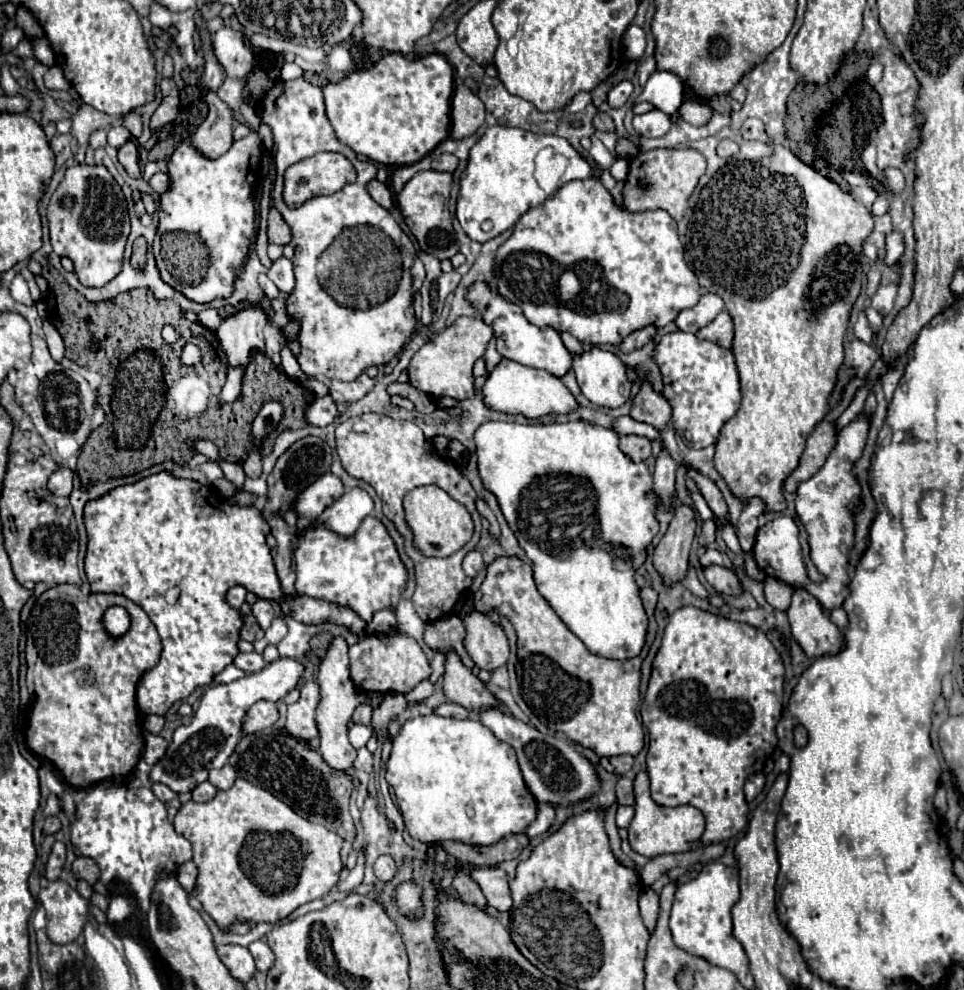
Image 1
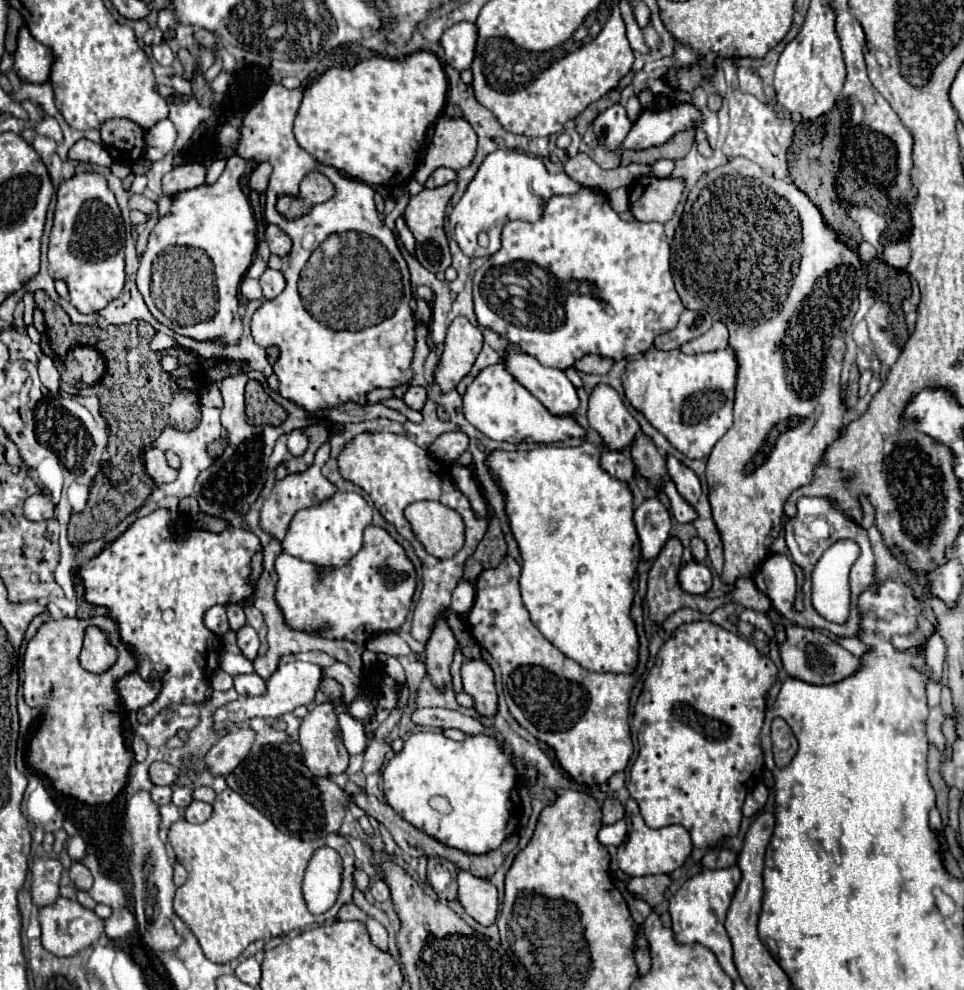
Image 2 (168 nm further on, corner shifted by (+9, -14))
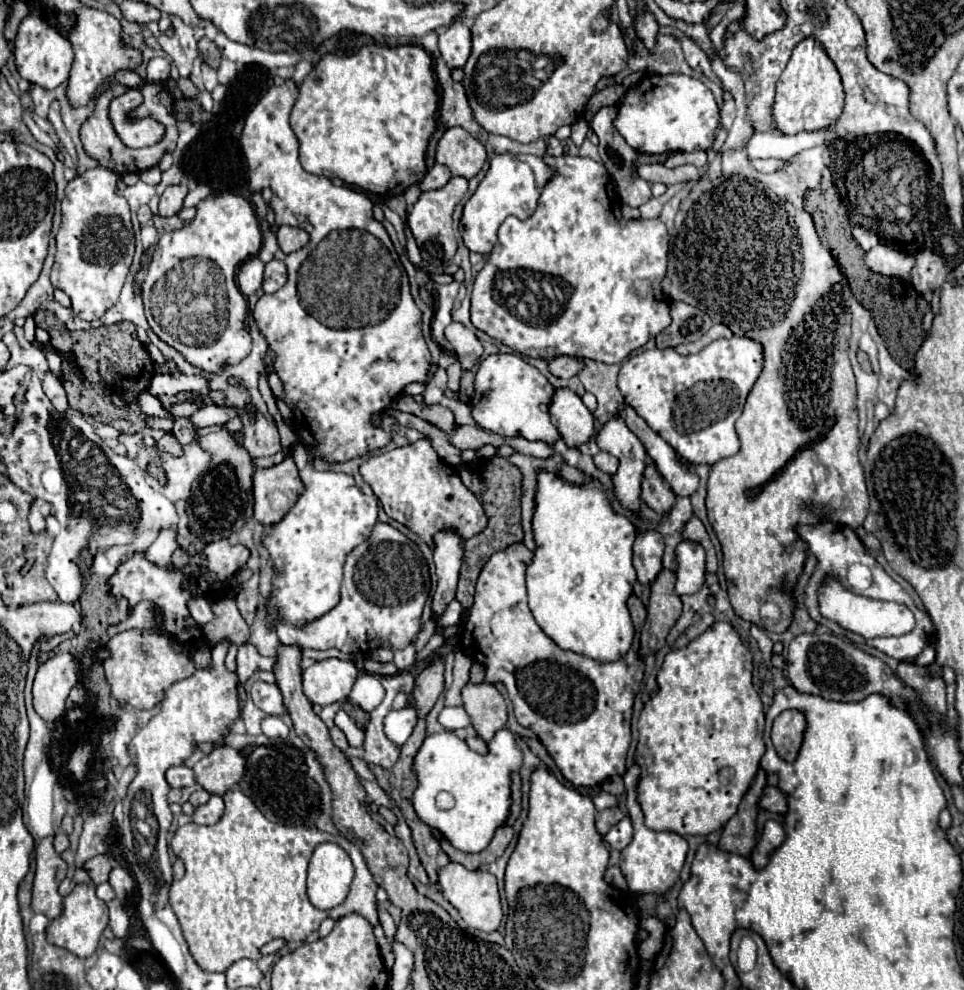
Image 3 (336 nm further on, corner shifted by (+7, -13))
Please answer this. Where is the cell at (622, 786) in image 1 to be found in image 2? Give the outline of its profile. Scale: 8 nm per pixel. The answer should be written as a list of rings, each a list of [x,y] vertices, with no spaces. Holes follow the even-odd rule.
[[[615,797],[605,799],[605,803],[603,803],[603,819],[601,819],[603,825],[611,825],[611,823],[623,819],[623,817],[625,817],[623,805]]]

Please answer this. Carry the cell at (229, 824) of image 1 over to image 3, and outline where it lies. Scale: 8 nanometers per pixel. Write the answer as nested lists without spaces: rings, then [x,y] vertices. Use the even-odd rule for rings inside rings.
[[[239,790],[223,794],[223,818],[213,826],[189,822],[177,828],[171,850],[185,862],[185,876],[171,884],[169,904],[181,920],[183,936],[195,962],[205,972],[227,972],[241,958],[259,960],[259,948],[273,938],[303,942],[325,918],[361,914],[377,924],[377,884],[369,874],[359,848],[343,836],[333,836],[317,828],[281,826],[269,822],[259,808]],[[335,842],[351,858],[355,878],[345,902],[331,910],[317,910],[305,894],[307,864],[317,844]]]

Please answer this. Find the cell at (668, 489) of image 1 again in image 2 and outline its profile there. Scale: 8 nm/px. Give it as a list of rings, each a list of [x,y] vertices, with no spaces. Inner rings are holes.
[[[647,499],[635,511],[635,527],[641,543],[641,557],[655,559],[669,539],[671,515],[659,499]]]

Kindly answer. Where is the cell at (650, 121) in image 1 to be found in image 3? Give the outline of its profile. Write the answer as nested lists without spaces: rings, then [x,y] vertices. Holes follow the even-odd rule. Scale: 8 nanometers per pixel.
[[[647,74],[637,86],[627,90],[615,118],[615,128],[625,138],[625,142],[633,150],[647,154],[707,150],[715,140],[717,124],[719,110],[711,90],[703,82],[681,74]]]

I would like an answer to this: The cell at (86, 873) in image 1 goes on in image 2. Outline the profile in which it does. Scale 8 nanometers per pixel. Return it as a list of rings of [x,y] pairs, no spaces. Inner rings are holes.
[[[73,863],[71,869],[69,869],[69,877],[71,877],[71,883],[77,889],[89,891],[91,885],[93,885],[93,875],[91,875],[91,871],[83,863]]]

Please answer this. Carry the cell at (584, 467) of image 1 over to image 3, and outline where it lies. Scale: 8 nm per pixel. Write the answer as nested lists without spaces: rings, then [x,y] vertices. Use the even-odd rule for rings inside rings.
[[[545,468],[537,470],[537,492],[535,492],[535,518],[533,518],[533,538],[535,538],[535,556],[533,556],[533,562],[529,564],[527,568],[527,592],[529,592],[529,608],[539,624],[539,628],[563,650],[571,650],[571,652],[577,652],[577,654],[583,654],[591,660],[597,660],[597,662],[615,662],[619,658],[623,658],[623,654],[627,654],[627,650],[631,648],[631,642],[633,642],[633,636],[635,636],[635,630],[633,630],[633,622],[631,622],[631,616],[629,616],[629,608],[627,608],[627,598],[633,594],[633,584],[637,580],[637,574],[635,574],[635,568],[631,564],[631,558],[633,558],[633,540],[635,540],[635,526],[631,524],[631,520],[627,516],[621,516],[617,512],[613,512],[611,508],[611,502],[607,498],[607,490],[603,488],[603,484],[597,480],[597,478],[591,478],[589,482],[581,484],[581,486],[575,486],[571,482],[567,482],[559,472],[549,472]]]

